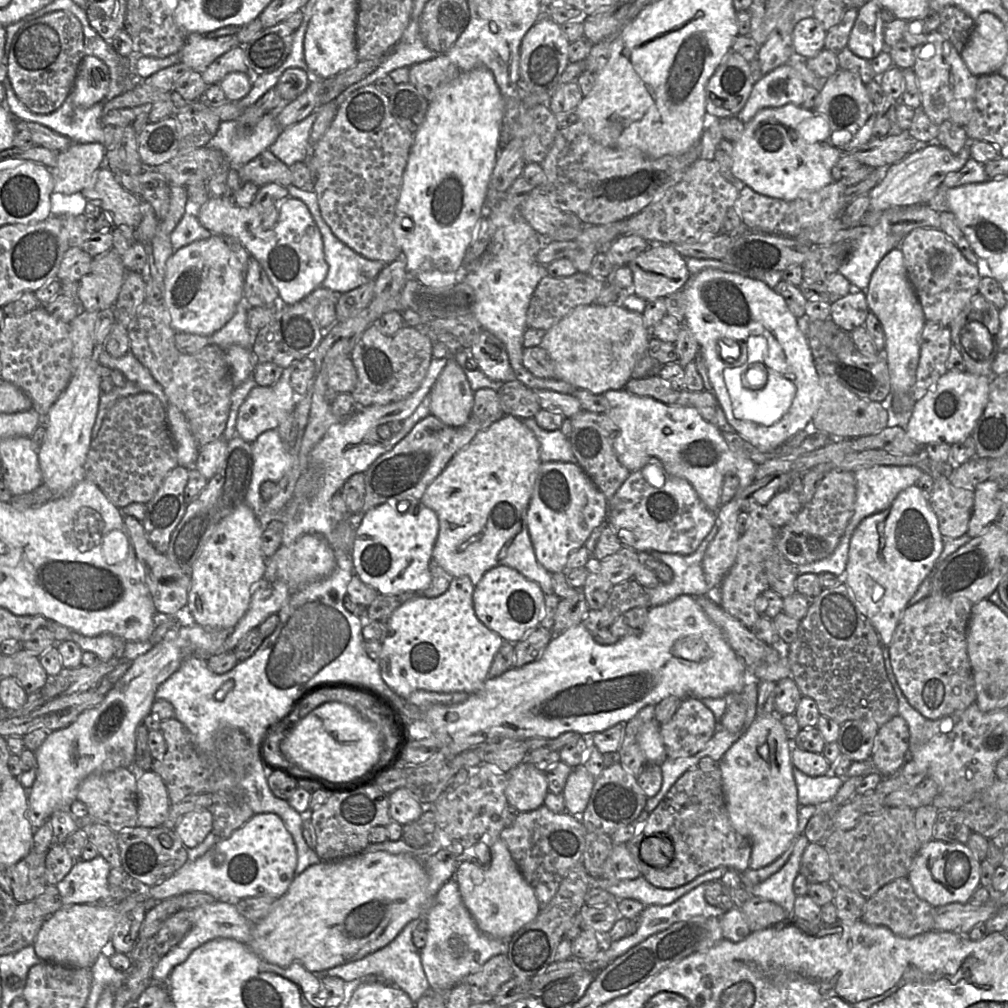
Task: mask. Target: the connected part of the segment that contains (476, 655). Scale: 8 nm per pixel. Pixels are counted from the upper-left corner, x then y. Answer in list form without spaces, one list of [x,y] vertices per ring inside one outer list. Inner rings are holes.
[[[468,576],[454,577],[445,593],[437,597],[416,597],[391,614],[378,662],[384,682],[399,696],[407,698],[415,691],[473,693],[482,687],[504,640],[477,617],[473,604],[474,587]]]

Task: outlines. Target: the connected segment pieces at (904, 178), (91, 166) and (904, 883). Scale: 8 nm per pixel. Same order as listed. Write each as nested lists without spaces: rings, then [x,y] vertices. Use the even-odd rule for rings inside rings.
[[[970,138],[958,153],[952,153],[941,145],[932,145],[907,155],[904,159],[891,165],[885,178],[873,188],[868,196],[868,212],[884,211],[888,208],[926,204],[936,193],[947,174],[959,171],[971,158]]]
[[[73,143],[59,151],[51,173],[53,192],[71,195],[85,189],[97,170],[105,165],[106,148],[102,143]]]
[[[908,878],[896,879],[866,899],[860,918],[863,923],[888,928],[895,935],[903,938],[911,938],[934,930],[935,908],[917,896]]]

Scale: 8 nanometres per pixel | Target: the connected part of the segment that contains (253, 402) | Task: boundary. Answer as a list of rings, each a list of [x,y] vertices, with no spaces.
[[[285,371],[272,386],[256,385],[239,408],[236,421],[238,436],[252,443],[264,431],[277,429],[295,411],[297,403],[298,397]]]

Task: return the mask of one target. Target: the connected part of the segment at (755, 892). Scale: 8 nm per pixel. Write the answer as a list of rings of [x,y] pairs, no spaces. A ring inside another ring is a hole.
[[[804,834],[800,835],[786,864],[775,874],[751,889],[750,896],[763,898],[781,906],[788,915],[793,916],[796,895],[793,883],[800,873],[802,854],[810,842]]]

